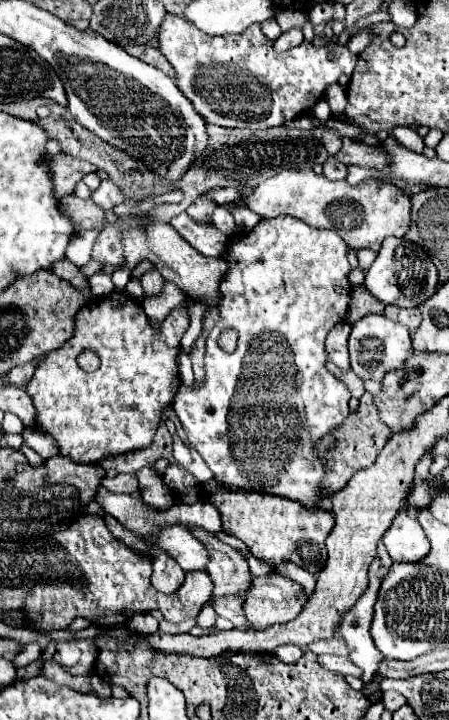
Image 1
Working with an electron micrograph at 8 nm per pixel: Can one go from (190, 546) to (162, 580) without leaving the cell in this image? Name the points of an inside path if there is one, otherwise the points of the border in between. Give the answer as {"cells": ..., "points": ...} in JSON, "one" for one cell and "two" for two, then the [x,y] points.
{"cells":"two","points":[[151,542],[163,548],[171,558],[177,561],[177,564],[186,573]]}

